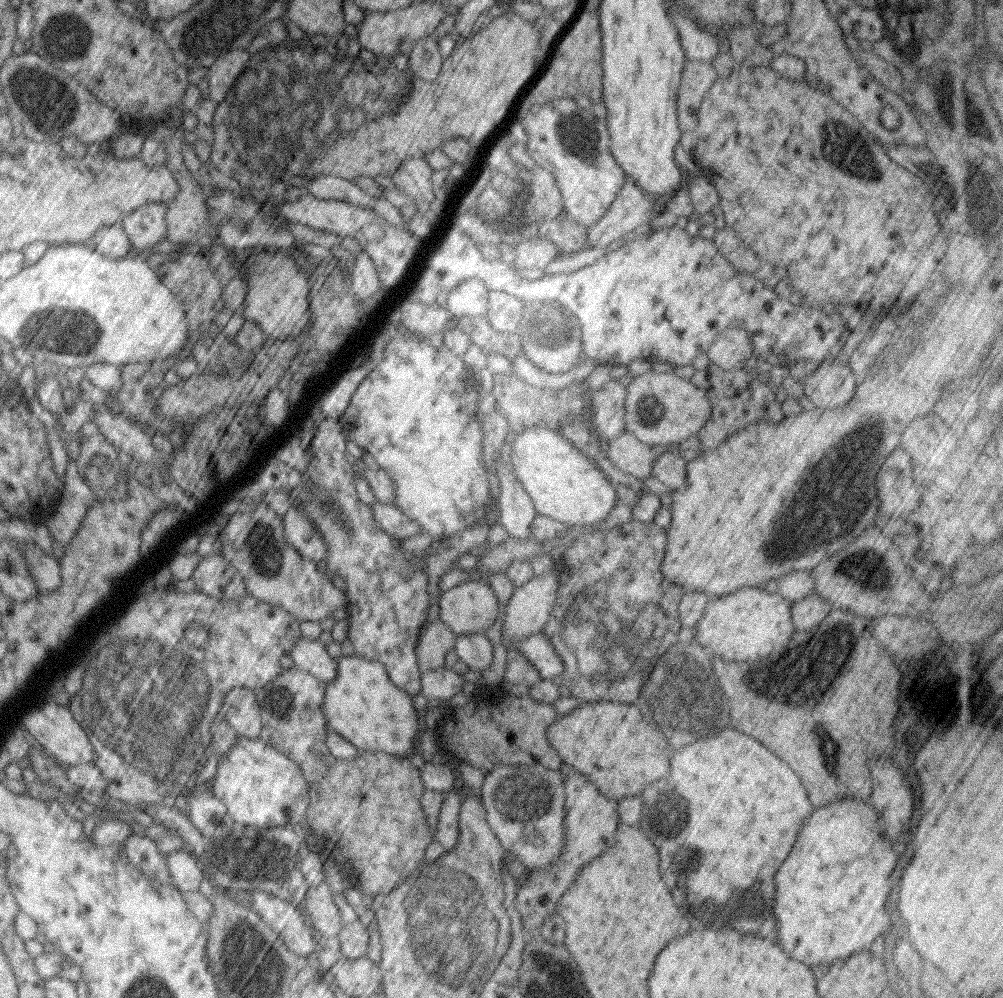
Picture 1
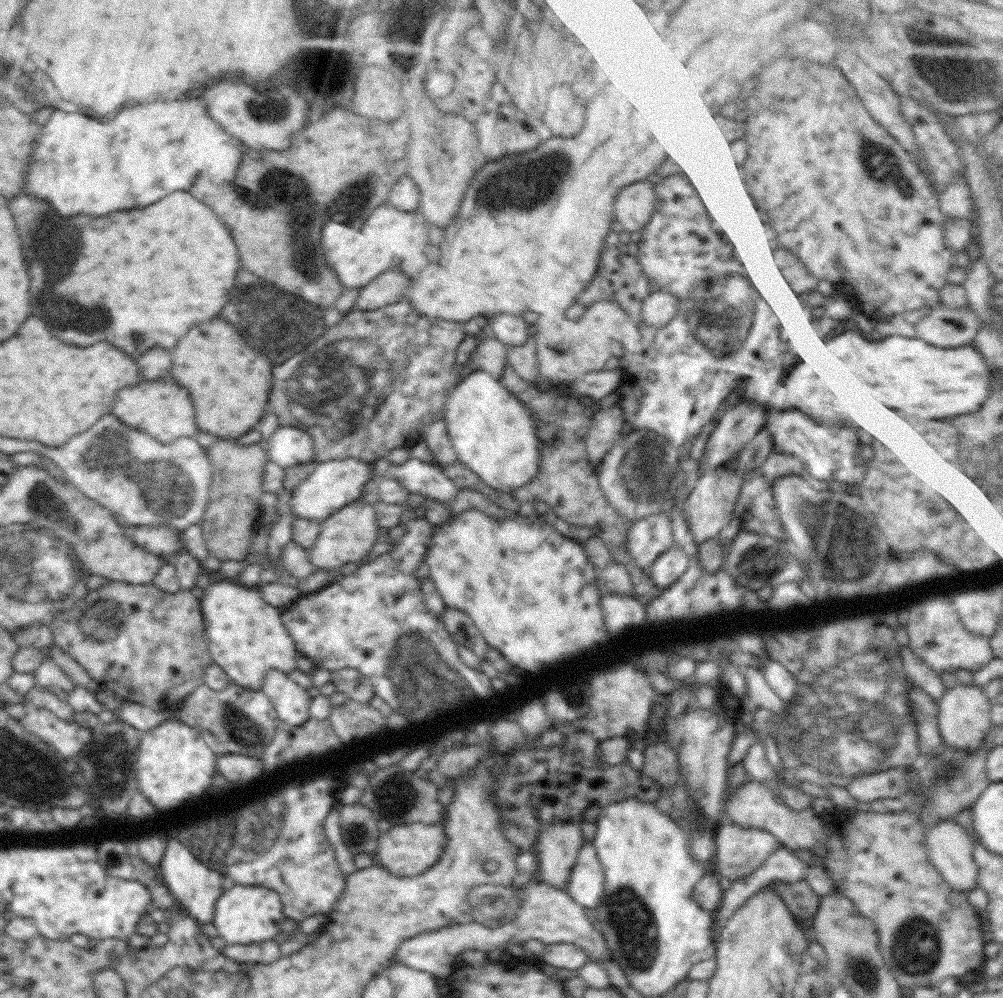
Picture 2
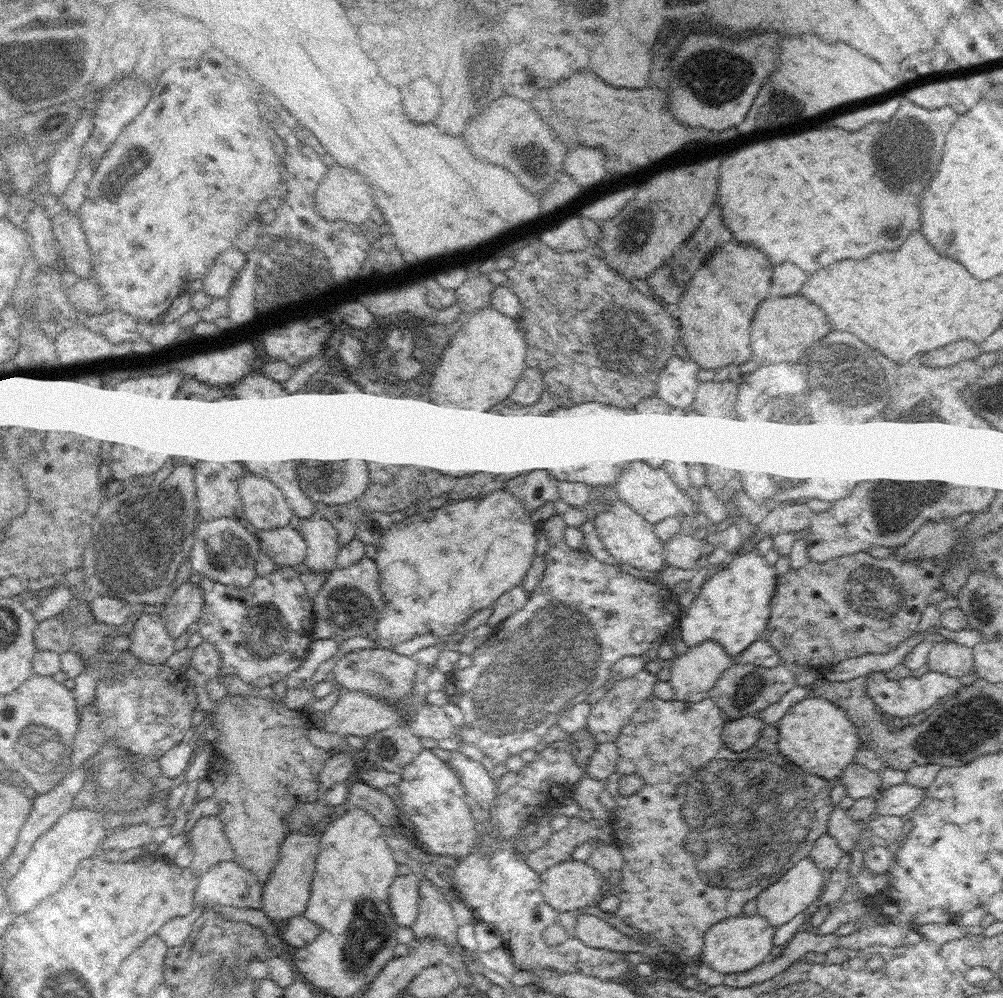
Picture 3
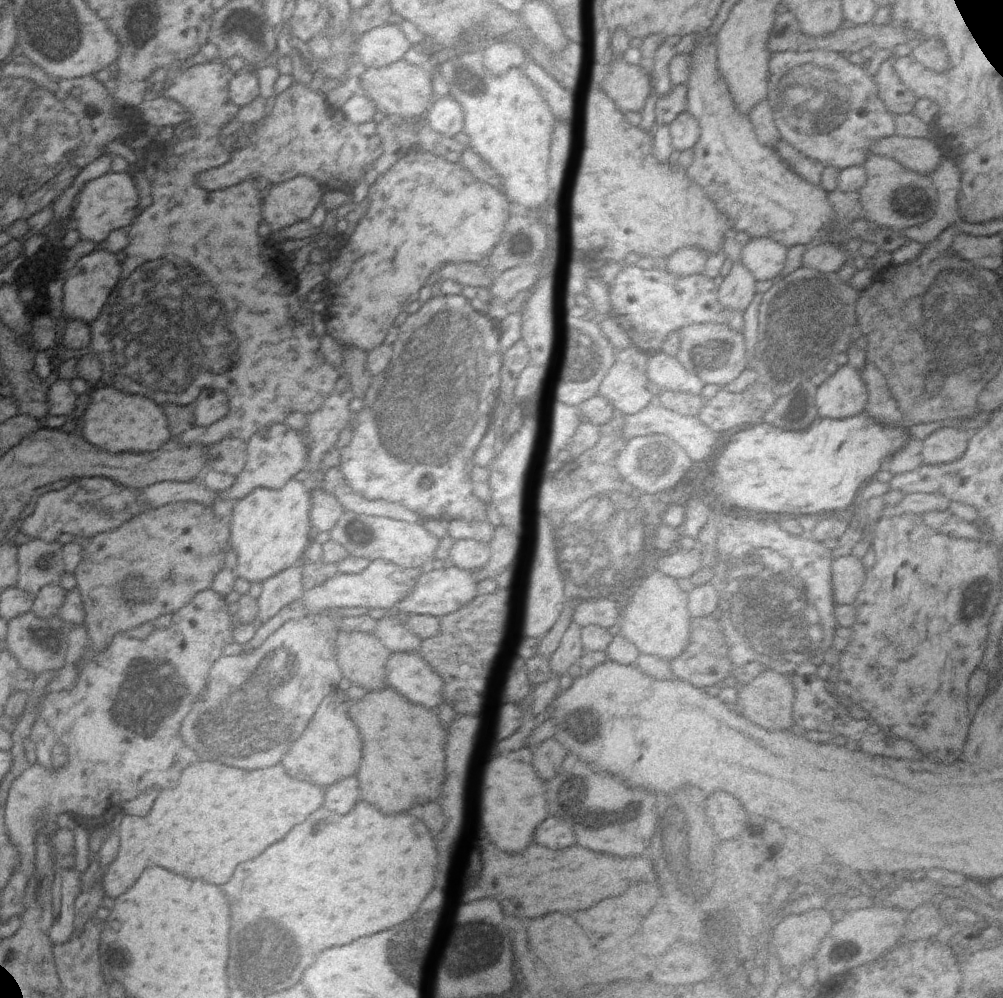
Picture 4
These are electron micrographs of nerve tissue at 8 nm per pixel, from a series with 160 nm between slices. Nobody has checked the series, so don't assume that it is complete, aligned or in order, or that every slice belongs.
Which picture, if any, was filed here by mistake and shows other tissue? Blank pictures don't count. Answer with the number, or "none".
none

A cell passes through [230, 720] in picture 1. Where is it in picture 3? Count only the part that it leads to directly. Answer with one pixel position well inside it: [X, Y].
[740, 734]

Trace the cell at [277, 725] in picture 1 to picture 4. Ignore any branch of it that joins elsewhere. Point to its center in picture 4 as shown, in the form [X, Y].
[227, 455]

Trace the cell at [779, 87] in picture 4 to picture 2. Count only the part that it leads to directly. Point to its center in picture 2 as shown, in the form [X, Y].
[934, 632]

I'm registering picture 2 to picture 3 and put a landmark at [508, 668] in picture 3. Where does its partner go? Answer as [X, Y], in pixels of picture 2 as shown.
[467, 690]

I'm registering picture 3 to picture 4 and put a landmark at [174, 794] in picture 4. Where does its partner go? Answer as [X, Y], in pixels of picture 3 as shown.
[929, 334]

